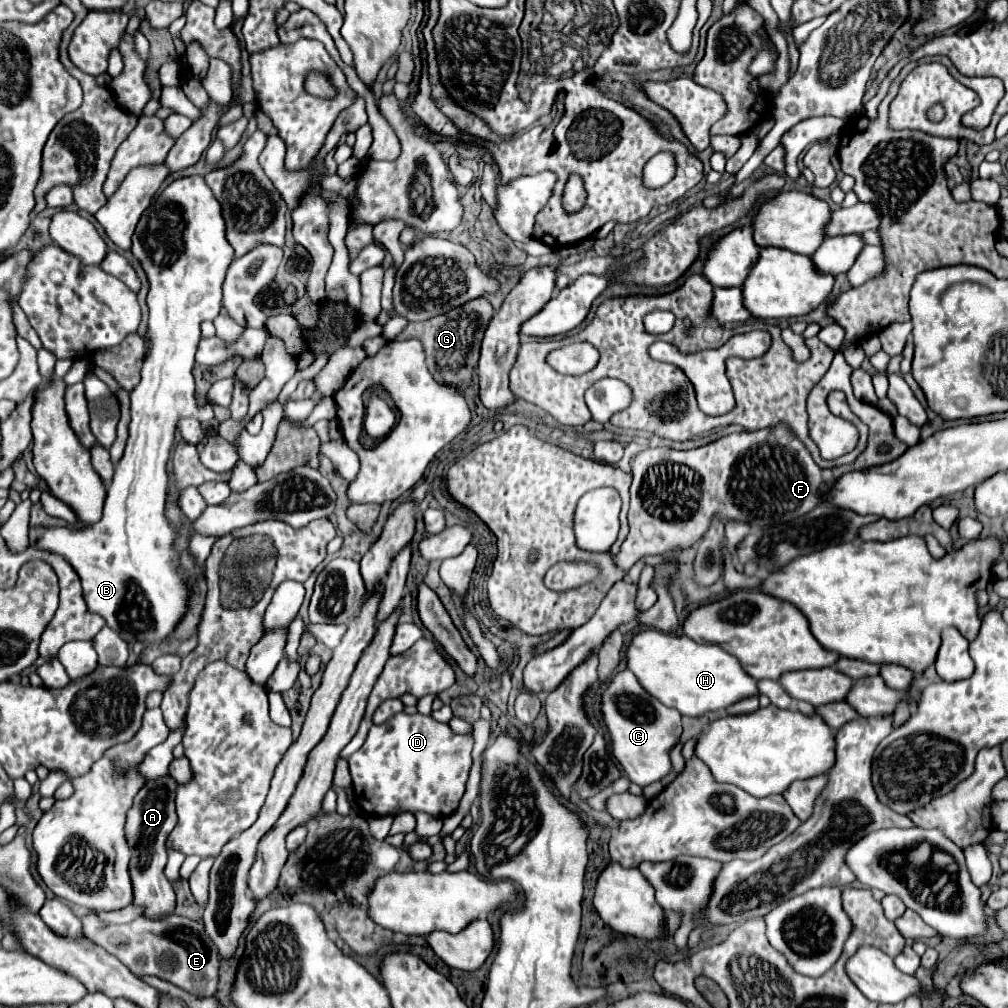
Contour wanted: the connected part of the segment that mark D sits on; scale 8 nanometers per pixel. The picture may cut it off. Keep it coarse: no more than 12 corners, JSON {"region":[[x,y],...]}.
{"region":[[428,715],[372,725],[348,759],[366,815],[448,817],[474,739]]}

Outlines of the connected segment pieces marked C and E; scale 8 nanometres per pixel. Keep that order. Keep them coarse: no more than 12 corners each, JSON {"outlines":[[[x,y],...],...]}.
{"outlines":[[[632,671],[602,695],[612,755],[632,783],[672,773],[682,715]],[[140,917],[84,933],[134,975],[216,995],[220,957],[202,921]]]}

